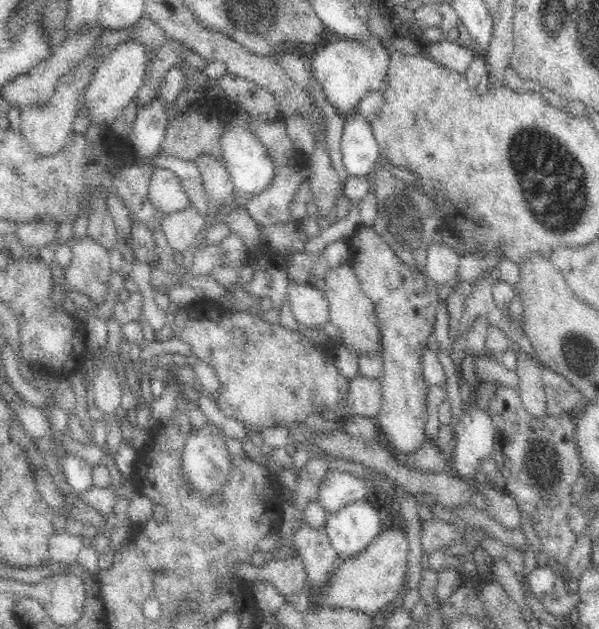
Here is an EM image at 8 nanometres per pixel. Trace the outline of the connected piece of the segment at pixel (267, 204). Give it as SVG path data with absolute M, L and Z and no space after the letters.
M249 116L249 119L251 119L253 131L257 133L257 137L261 139L261 142L265 144L269 156L273 157L273 161L277 165L277 176L275 176L273 184L263 194L247 198L245 208L260 228L268 224L289 222L291 219L287 213L287 206L289 206L289 202L299 184L308 176L307 169L303 165L303 158L300 155L295 155L296 150L293 141L287 137L287 129L285 129L284 123L285 117L273 121L256 120L252 116Z

